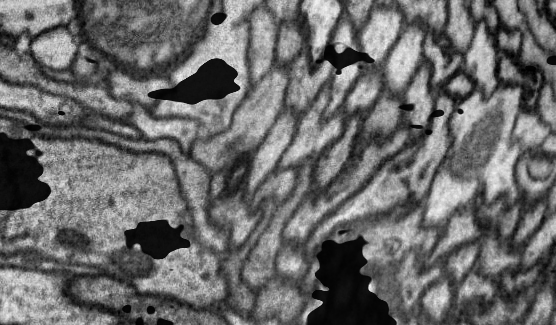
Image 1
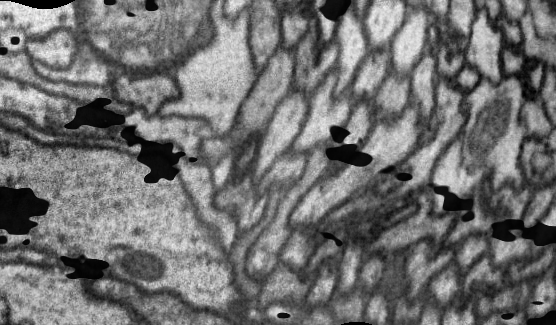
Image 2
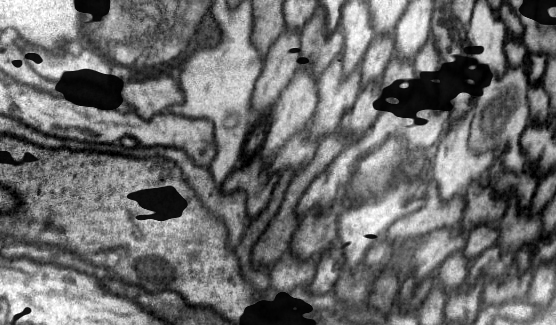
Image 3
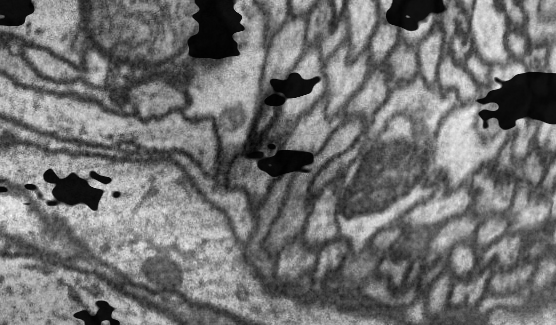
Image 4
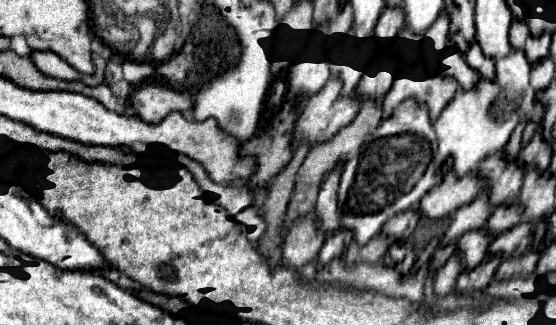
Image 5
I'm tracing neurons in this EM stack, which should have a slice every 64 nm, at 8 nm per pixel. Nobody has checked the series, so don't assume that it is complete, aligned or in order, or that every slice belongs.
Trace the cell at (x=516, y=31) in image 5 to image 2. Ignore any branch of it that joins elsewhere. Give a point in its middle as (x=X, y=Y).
(x=514, y=61)

